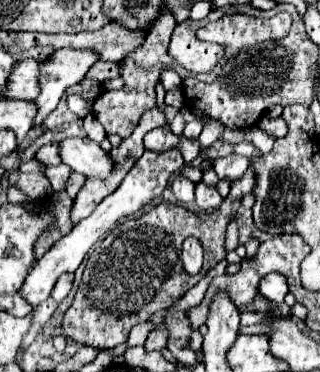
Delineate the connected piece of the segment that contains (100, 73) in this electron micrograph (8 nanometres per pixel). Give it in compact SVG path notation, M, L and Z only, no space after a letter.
M96 61L90 71L86 73L86 79L92 79L96 81L96 85L100 85L104 79L112 79L112 77L118 77L120 75L120 69L118 69L118 63L106 63L106 61Z

